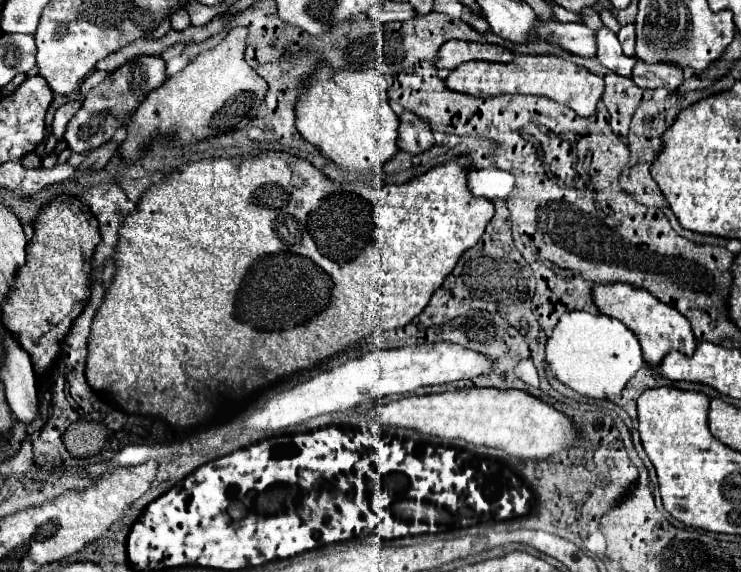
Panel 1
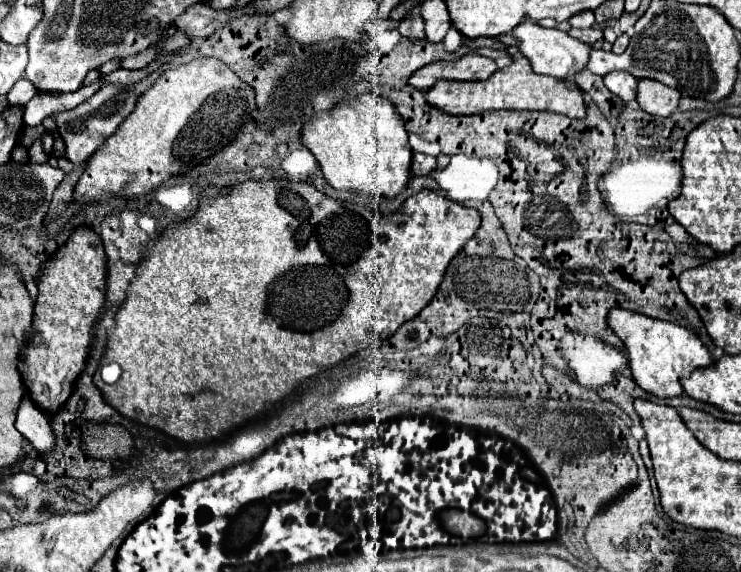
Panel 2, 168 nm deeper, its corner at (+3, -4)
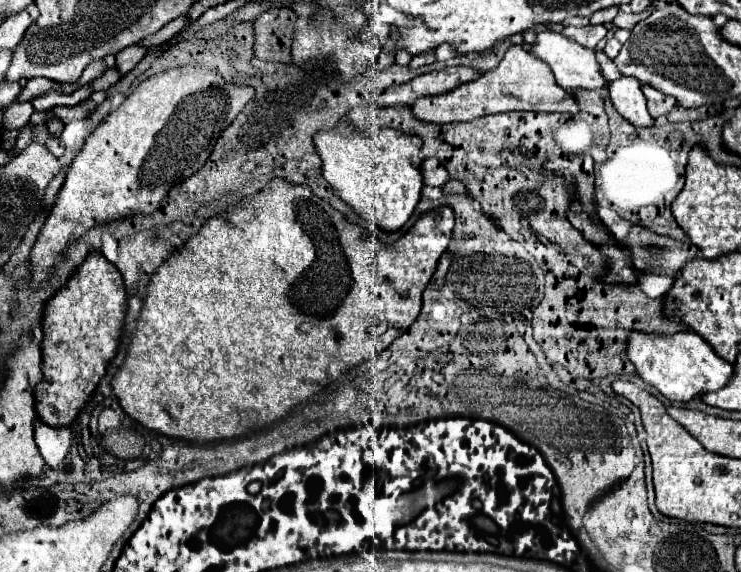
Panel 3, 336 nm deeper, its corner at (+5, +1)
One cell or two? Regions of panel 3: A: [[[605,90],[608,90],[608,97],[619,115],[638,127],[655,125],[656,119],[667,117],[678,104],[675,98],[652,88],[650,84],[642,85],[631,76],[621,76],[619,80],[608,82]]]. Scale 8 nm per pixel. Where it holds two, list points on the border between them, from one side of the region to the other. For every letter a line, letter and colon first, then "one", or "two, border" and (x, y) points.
A: two, border (642, 85), (641, 91), (645, 98), (646, 110), (655, 119)

